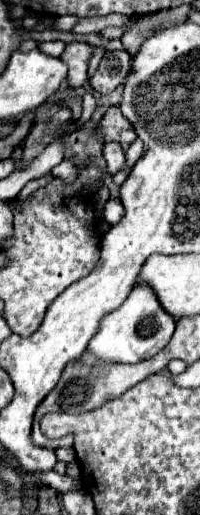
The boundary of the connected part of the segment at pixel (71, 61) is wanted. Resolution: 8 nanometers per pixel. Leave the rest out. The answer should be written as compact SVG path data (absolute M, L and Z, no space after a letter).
M81 41L67 43L67 47L59 59L63 59L65 65L69 67L67 83L71 87L81 87L87 81L87 65L89 65L91 53L93 53L93 49L87 43L81 43Z

